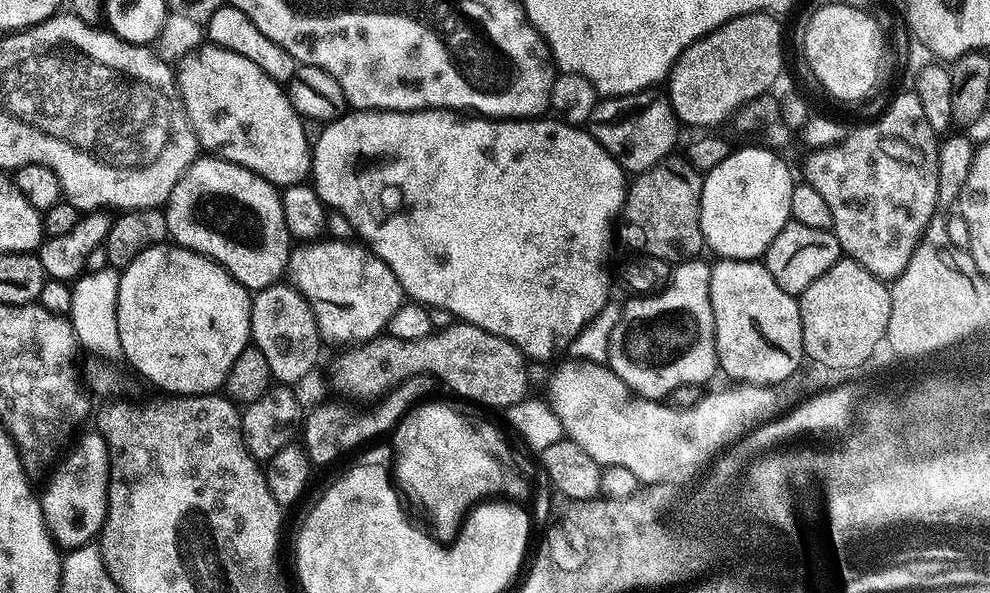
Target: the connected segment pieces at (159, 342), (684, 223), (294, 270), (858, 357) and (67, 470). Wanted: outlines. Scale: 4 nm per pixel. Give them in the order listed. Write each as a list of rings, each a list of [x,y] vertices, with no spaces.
[[[165,242],[154,246],[150,250],[142,250],[142,254],[138,254],[138,258],[134,258],[134,262],[130,262],[130,266],[126,266],[120,272],[120,285],[118,286],[118,338],[122,342],[122,350],[124,351],[123,359],[128,360],[128,364],[140,376],[145,376],[150,383],[156,388],[161,388],[161,393],[171,394],[173,396],[210,396],[219,393],[223,389],[226,382],[226,374],[230,374],[230,366],[234,366],[234,358],[238,358],[238,354],[242,354],[242,350],[249,347],[250,337],[252,334],[252,296],[249,289],[243,288],[235,278],[233,278],[221,264],[216,264],[208,256],[200,256],[197,252],[192,252],[189,248],[181,248],[173,246],[171,243]]]
[[[669,158],[661,160],[653,168],[648,168],[635,177],[636,180],[627,185],[624,193],[622,219],[618,224],[618,236],[625,240],[633,249],[633,253],[641,256],[653,256],[659,260],[668,261],[675,266],[683,261],[701,255],[700,248],[705,247],[704,236],[700,233],[700,186],[701,173],[691,168],[687,159]]]
[[[320,238],[315,242],[301,243],[293,247],[286,272],[289,277],[292,275],[291,283],[296,291],[308,299],[320,331],[321,341],[333,340],[336,344],[344,344],[340,346],[373,340],[374,337],[381,335],[387,329],[394,310],[406,300],[402,286],[398,278],[394,278],[390,266],[386,266],[382,258],[378,258],[372,253],[371,248],[360,242]]]
[[[847,258],[837,259],[836,263],[830,266],[830,270],[826,270],[826,274],[822,274],[818,278],[814,278],[814,282],[810,282],[810,286],[806,286],[806,290],[801,292],[798,297],[800,306],[800,325],[802,326],[802,342],[804,343],[805,357],[816,364],[821,364],[824,368],[856,368],[872,351],[876,348],[876,343],[881,343],[882,337],[885,335],[888,320],[888,297],[890,288],[885,281],[879,280],[876,276],[870,274],[860,264]]]
[[[91,431],[67,449],[66,455],[47,477],[49,480],[44,488],[44,496],[42,492],[39,497],[44,525],[52,539],[64,550],[81,548],[95,541],[108,509],[108,444],[99,431]]]

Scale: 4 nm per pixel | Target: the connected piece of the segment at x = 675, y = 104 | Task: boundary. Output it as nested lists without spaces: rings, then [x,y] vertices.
[[[751,12],[745,16],[735,16],[714,31],[707,32],[700,40],[695,40],[676,59],[666,81],[666,99],[672,105],[676,119],[681,125],[693,124],[696,130],[708,130],[711,124],[724,121],[747,100],[758,100],[764,91],[775,82],[784,68],[784,48],[780,45],[780,24],[775,15],[766,12]]]

